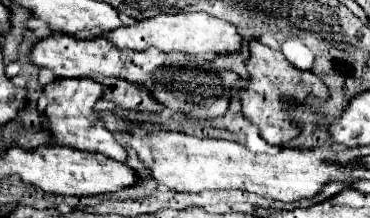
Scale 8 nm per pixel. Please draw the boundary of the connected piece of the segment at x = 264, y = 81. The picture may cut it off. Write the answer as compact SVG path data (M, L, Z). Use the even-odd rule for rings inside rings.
M258 38L250 40L250 58L244 60L244 66L248 70L248 82L242 82L242 88L238 88L238 96L242 100L242 114L258 126L262 138L268 144L282 146L300 132L298 124L290 116L286 116L286 108L280 104L280 100L306 100L308 94L314 94L318 98L328 96L324 82L314 72L292 66L280 50L262 44Z

